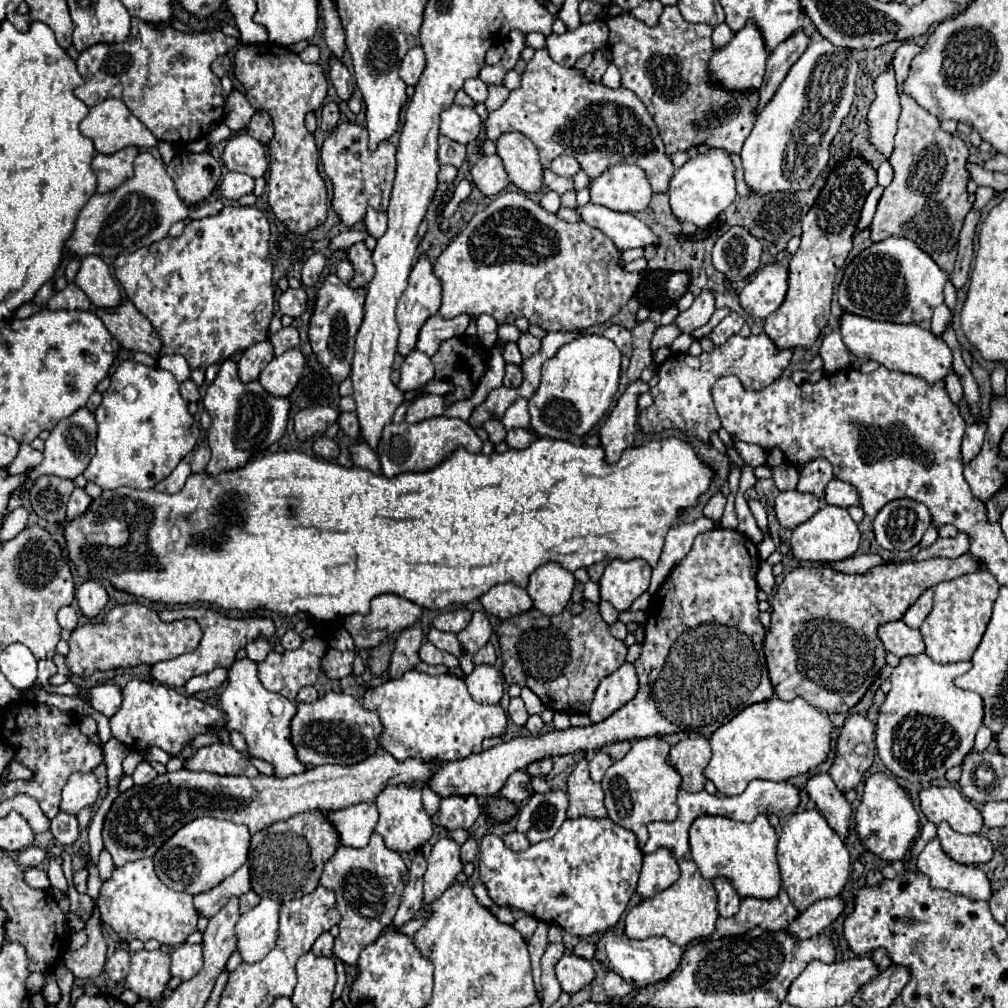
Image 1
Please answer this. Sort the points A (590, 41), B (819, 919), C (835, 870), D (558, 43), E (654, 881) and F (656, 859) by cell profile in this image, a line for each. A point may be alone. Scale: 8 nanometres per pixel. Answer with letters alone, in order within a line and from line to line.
A D
B
C
E F

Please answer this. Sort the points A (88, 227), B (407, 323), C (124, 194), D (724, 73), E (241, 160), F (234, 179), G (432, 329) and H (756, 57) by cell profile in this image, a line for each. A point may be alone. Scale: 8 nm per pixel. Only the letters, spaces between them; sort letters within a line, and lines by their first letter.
A C
B
D H
E
F
G

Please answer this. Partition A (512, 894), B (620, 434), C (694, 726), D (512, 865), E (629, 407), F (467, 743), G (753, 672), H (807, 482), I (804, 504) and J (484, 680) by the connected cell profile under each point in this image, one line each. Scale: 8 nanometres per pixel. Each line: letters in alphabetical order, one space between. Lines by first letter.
A D
B E
C G
F
H
I
J

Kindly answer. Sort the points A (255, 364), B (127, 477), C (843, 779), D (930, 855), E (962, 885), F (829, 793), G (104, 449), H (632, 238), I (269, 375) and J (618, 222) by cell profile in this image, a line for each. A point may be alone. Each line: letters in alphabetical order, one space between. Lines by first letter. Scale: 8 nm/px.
A
B G
C
D E
F
H J
I

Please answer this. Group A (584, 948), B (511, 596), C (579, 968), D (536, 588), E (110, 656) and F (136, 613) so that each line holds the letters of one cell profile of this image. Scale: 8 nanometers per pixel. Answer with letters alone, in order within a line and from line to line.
A
B
C
D
E F

